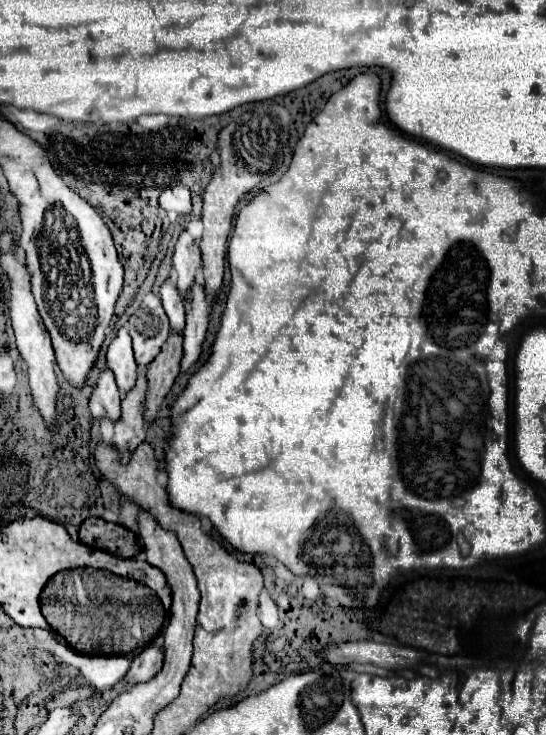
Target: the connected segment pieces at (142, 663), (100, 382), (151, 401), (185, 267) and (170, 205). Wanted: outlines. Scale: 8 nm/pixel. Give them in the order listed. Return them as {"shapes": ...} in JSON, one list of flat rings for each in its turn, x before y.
{"shapes":[[[153,644,147,646,133,658,133,664,125,678,133,680,133,682,147,682,163,668,163,658,165,658,163,648,157,648]],[[103,368,89,398,89,408,91,408,93,418,107,416,111,420,117,420,121,414,119,402,121,402,121,390,117,388,115,374,113,370]],[[171,330,167,342,163,344,157,358,147,366,149,394,147,394,147,418,153,420,163,398,171,390,179,370,183,356,183,330]],[[183,230,177,238,175,254,173,254,173,268,177,272,177,288,181,294,185,294,195,282,199,266,201,266,201,250,197,246,197,240,187,230]],[[173,186,173,188,167,188,159,196,159,204,163,210,173,210,177,214,189,214,191,212,191,194,185,186]]]}

